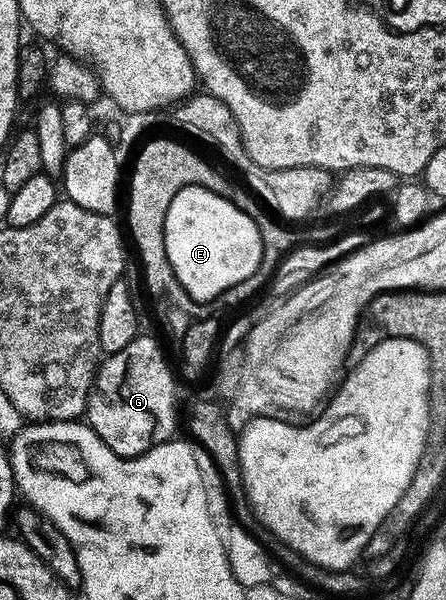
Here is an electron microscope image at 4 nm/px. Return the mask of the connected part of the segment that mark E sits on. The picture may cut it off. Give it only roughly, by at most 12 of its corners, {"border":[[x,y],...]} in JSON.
{"border":[[191,184],[167,208],[173,274],[217,304],[259,273],[263,243],[236,204]]}

